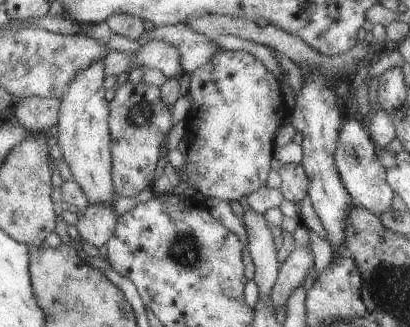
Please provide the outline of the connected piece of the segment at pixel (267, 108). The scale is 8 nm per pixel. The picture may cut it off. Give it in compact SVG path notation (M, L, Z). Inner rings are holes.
M220 49L207 63L195 68L194 71L189 72L190 75L190 88L188 92L191 96L191 105L184 120L185 120L185 136L183 139L183 152L186 156L186 163L182 166L183 172L188 172L186 182L196 188L204 196L209 198L217 198L223 201L238 200L241 196L248 196L251 192L258 190L261 186L265 186L266 176L270 172L270 156L272 156L272 136L274 130L284 122L286 118L286 108L284 108L284 100L278 88L276 78L262 66L262 62L258 62L253 55L245 51L231 51Z

